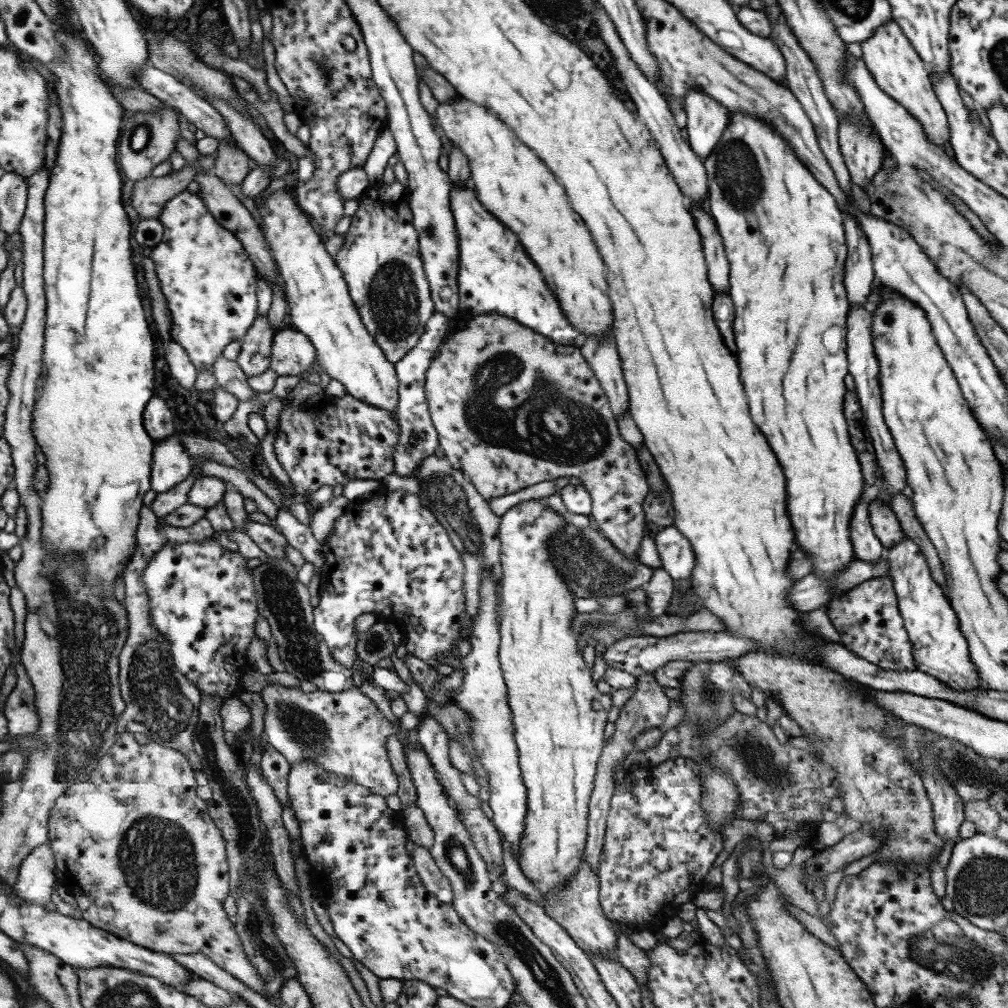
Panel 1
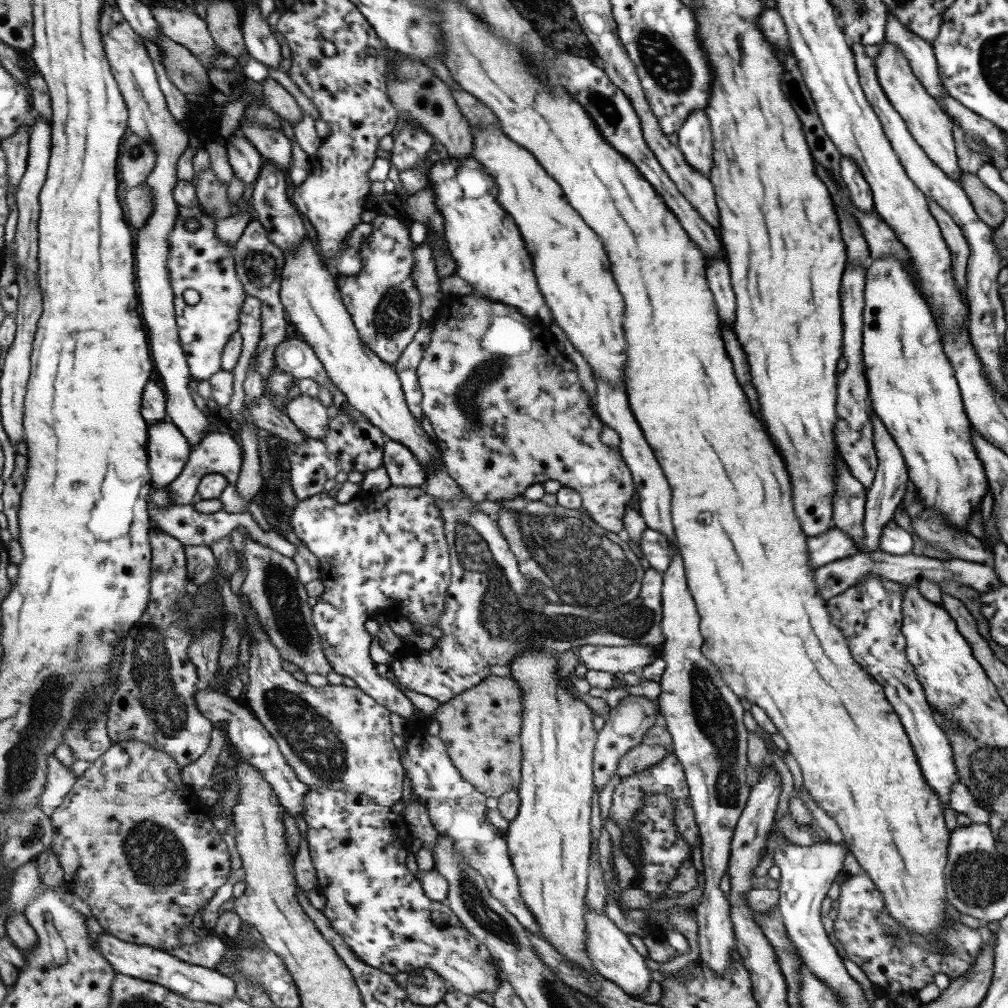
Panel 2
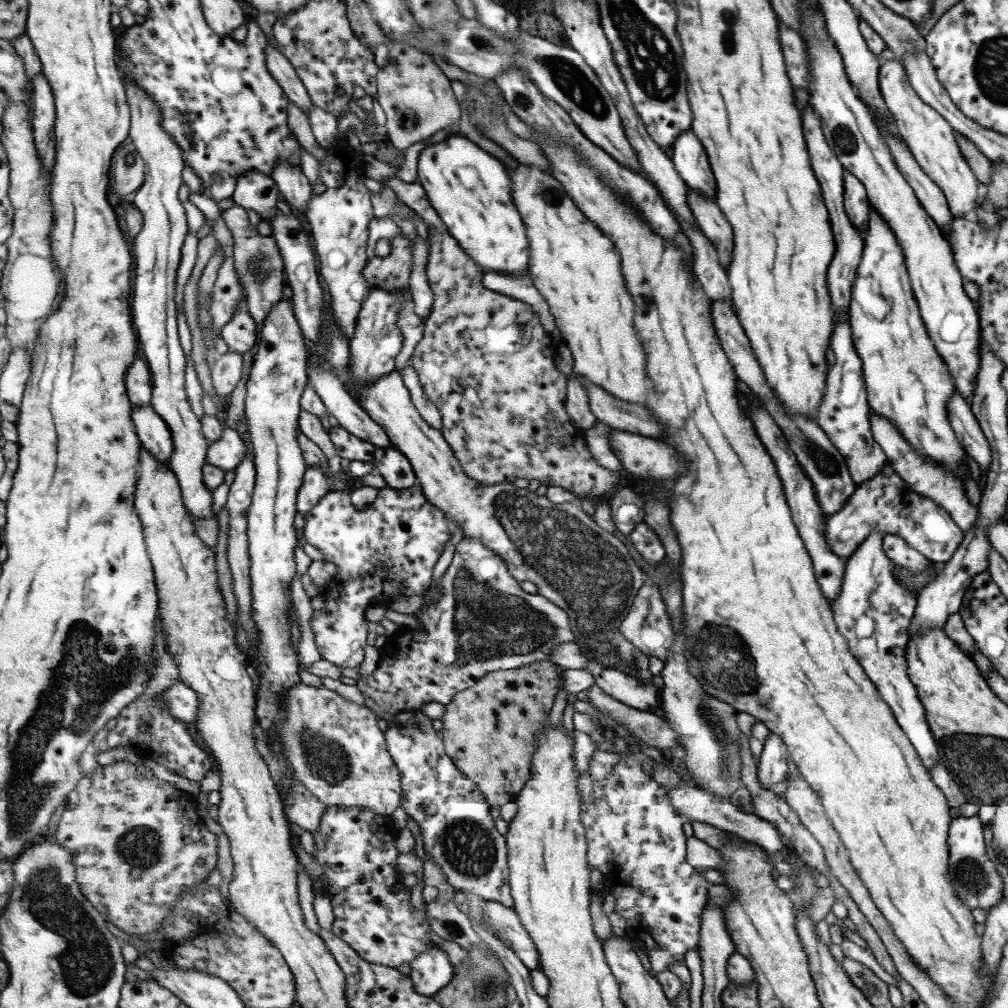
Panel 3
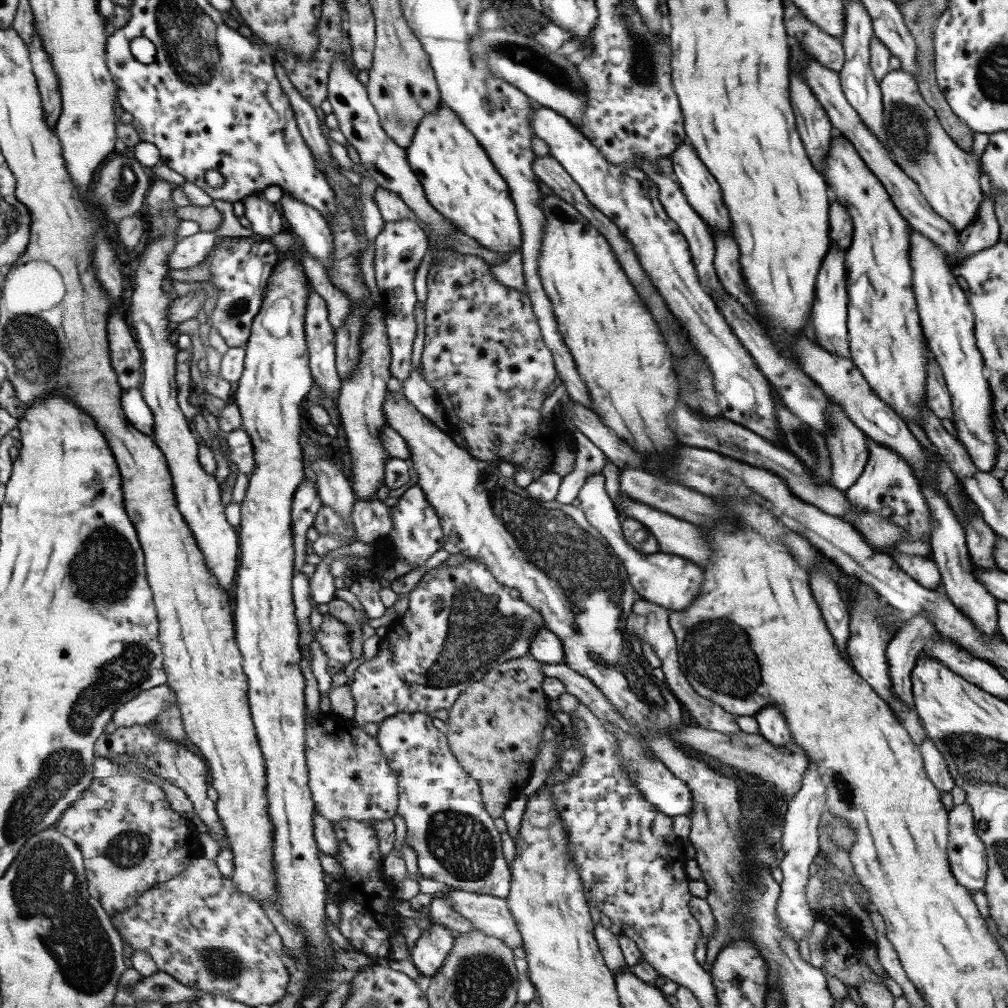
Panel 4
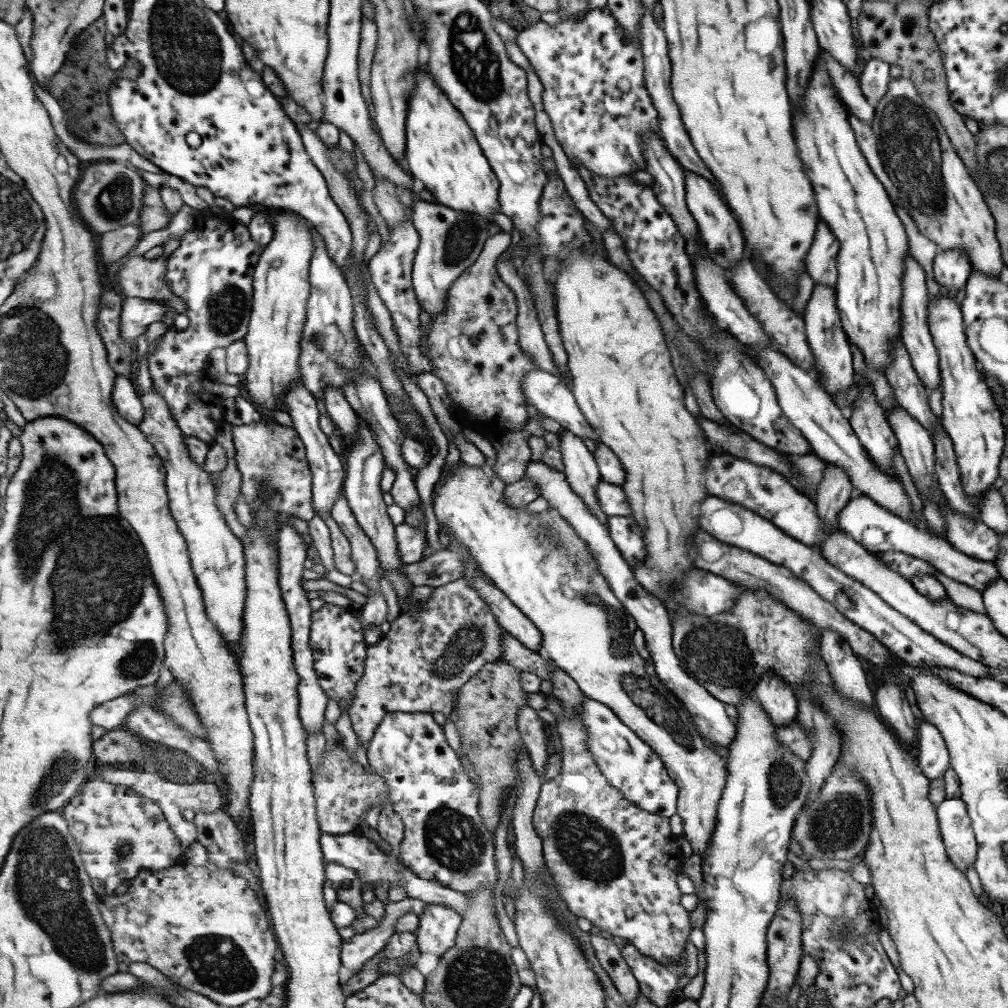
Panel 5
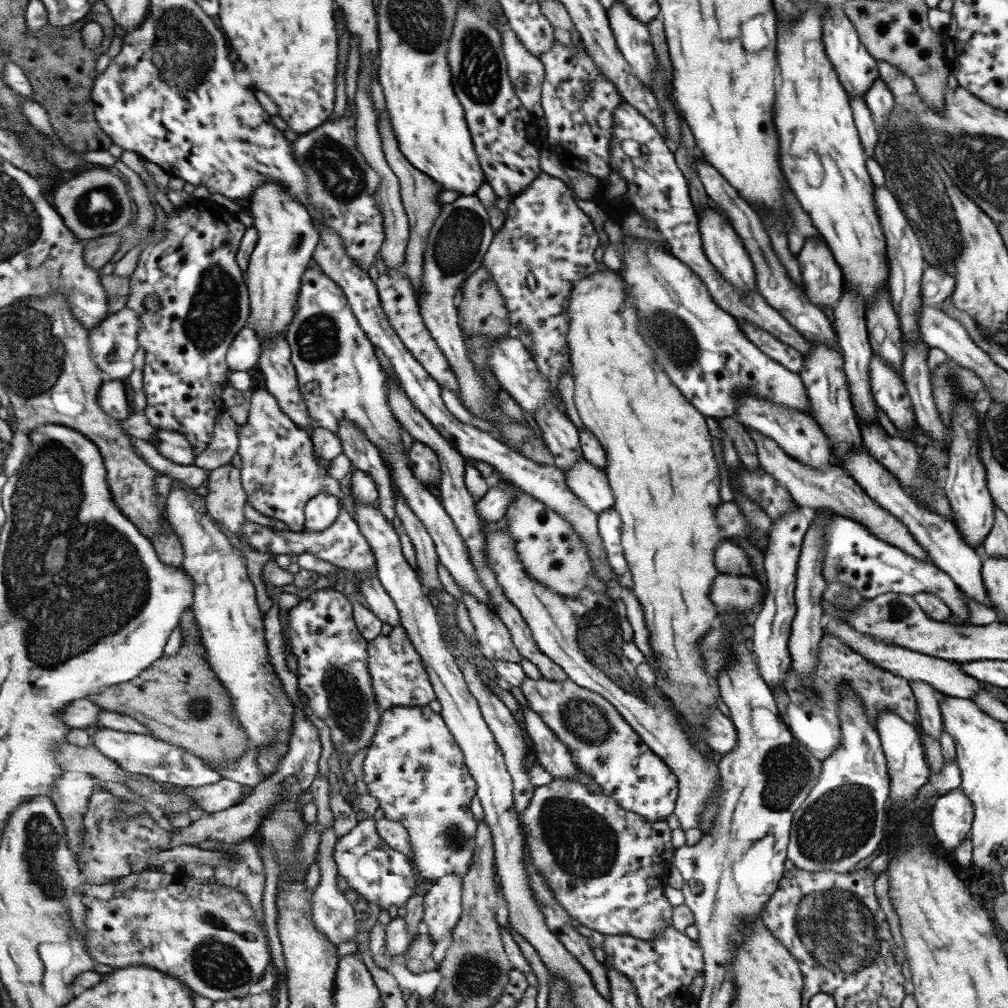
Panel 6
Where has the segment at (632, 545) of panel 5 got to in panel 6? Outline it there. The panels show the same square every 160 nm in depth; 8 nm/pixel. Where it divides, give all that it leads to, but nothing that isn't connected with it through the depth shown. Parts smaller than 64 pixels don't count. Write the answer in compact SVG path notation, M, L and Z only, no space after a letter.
M615 509L599 511L596 514L597 532L602 540L602 546L607 556L607 563L613 569L613 573L618 576L620 584L626 588L632 586L627 563L623 559L623 549L620 545L620 526L621 521Z

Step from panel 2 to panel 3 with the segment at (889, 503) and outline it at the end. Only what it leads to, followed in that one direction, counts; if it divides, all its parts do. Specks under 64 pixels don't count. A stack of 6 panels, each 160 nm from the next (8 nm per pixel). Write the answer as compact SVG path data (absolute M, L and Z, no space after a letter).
M872 530L845 560L839 594L831 604L832 618L836 629L845 638L853 658L876 686L881 700L886 702L919 760L929 770L938 762L937 748L924 717L925 709L907 676L904 657L908 642L906 630L912 619L915 594L907 593L892 577L894 565L881 548L883 537L884 534L878 530Z

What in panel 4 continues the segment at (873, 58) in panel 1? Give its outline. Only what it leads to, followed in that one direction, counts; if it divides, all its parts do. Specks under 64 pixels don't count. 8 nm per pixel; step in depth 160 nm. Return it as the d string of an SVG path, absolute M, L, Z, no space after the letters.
M889 70L878 83L884 110L890 159L918 186L927 204L955 230L975 221L982 201L978 168L988 134L972 134L971 152L961 150L939 124L935 111L922 99L911 74Z

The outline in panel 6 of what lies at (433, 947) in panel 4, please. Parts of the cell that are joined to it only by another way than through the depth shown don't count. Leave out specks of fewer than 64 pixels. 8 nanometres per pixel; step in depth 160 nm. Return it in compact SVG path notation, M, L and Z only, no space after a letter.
M445 875L430 882L423 894L421 922L427 925L427 934L434 945L452 932L460 918L461 885L462 878L459 875Z

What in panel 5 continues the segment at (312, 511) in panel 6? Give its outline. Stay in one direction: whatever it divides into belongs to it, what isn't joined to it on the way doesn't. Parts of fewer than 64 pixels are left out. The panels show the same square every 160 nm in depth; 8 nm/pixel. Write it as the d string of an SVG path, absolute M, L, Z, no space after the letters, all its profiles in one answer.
M297 383L290 393L286 394L285 411L290 415L294 428L306 447L310 470L314 474L314 509L320 514L330 514L335 503L339 501L342 483L345 481L343 466L339 462L339 454L329 444L329 438L320 426L321 410L314 394L303 384Z

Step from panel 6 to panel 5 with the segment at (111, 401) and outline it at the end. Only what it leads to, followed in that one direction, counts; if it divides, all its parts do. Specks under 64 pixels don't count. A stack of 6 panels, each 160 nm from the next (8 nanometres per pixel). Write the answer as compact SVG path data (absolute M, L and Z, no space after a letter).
M118 375L114 388L114 405L119 414L127 421L139 426L144 422L145 409L140 393L134 380Z

